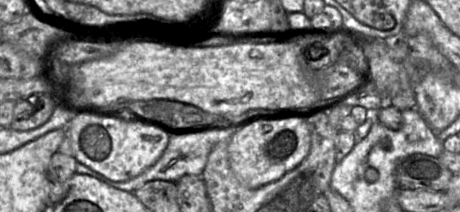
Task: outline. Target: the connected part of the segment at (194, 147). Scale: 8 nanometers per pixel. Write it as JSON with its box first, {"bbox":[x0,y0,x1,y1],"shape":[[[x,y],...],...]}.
{"bbox":[76,125,245,192],"shape":[[[242,125],[242,126],[234,126],[230,128],[213,128],[213,129],[191,133],[191,134],[171,136],[167,148],[165,149],[165,151],[163,152],[159,160],[153,166],[151,166],[143,173],[141,173],[139,176],[132,178],[128,181],[124,181],[124,182],[112,181],[107,177],[105,177],[104,175],[79,163],[78,161],[76,166],[76,172],[79,174],[90,175],[112,187],[127,192],[135,192],[136,190],[143,187],[147,182],[153,180],[166,180],[166,181],[177,182],[184,175],[202,176],[208,160],[208,156],[212,151],[213,147],[221,141],[230,140],[232,135],[238,129],[241,129],[243,127],[245,126]]]}

